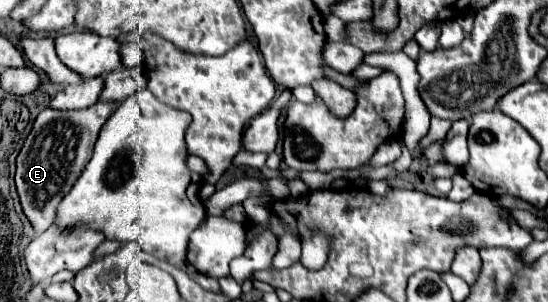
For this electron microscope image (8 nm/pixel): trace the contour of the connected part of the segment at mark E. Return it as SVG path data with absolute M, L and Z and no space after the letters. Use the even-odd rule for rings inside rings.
M96 103L94 107L80 111L54 111L44 109L26 137L22 151L16 159L16 191L22 203L22 211L34 227L36 235L46 231L54 223L56 207L64 197L64 191L70 191L74 181L84 171L86 163L92 157L92 149L98 137L100 127L112 115L116 103Z

